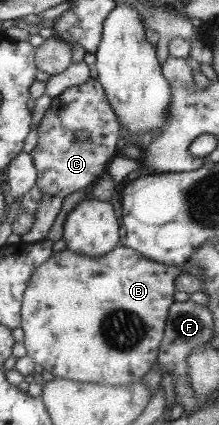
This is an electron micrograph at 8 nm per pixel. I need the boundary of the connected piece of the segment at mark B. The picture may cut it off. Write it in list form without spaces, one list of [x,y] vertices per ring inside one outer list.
[[[117,245],[111,252],[103,254],[103,256],[83,256],[83,254],[75,254],[71,250],[61,250],[61,252],[53,253],[31,276],[27,282],[27,288],[23,292],[23,300],[21,307],[21,328],[24,330],[23,342],[26,346],[26,354],[36,362],[38,369],[45,369],[52,372],[56,378],[65,378],[65,380],[75,380],[75,382],[93,382],[93,384],[127,384],[127,382],[135,382],[142,380],[143,376],[151,370],[153,363],[159,354],[160,344],[163,340],[169,309],[174,303],[175,278],[183,273],[181,266],[169,266],[159,262],[153,262],[149,258],[143,258],[139,252],[133,248],[127,248],[124,245]]]

